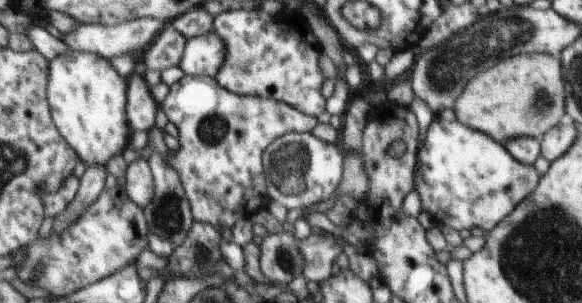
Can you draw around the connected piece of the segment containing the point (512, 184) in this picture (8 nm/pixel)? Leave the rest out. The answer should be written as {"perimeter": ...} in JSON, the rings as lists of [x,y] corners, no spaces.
{"perimeter":[[[434,118],[428,128],[426,140],[421,145],[422,147],[418,145],[414,189],[420,194],[422,209],[430,212],[439,225],[448,224],[450,228],[458,228],[458,230],[466,228],[469,231],[476,226],[487,234],[539,183],[540,174],[535,165],[518,162],[504,144],[460,121],[450,122],[446,119]]]}

